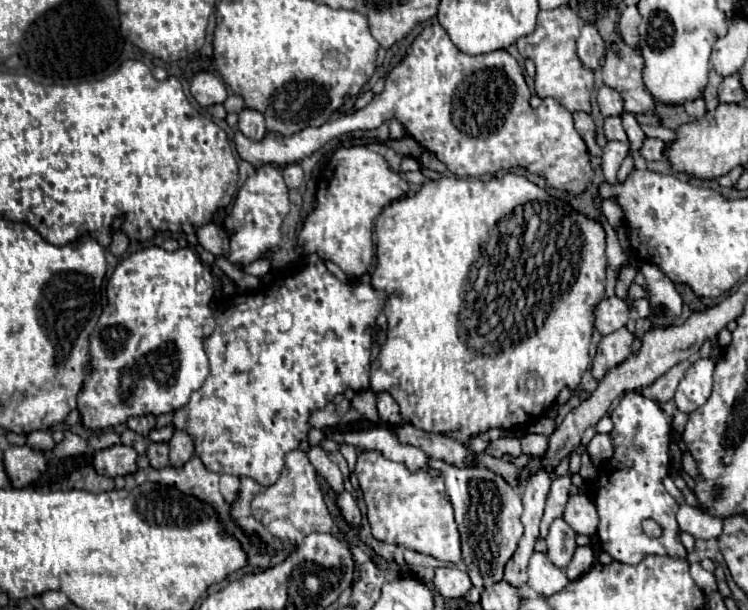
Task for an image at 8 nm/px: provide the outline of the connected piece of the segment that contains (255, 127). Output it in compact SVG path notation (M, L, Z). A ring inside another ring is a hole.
M242 109L238 113L238 129L250 139L262 139L266 135L264 115L256 109Z

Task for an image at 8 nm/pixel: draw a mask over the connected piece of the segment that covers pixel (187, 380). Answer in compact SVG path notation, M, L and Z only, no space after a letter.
M150 247L120 261L108 281L108 305L90 333L90 357L94 371L88 373L86 389L78 395L82 423L88 429L98 431L114 427L136 415L172 413L186 405L190 395L202 387L202 381L208 375L204 339L208 339L214 331L212 275L210 267L196 257L193 249L168 253L162 247Z

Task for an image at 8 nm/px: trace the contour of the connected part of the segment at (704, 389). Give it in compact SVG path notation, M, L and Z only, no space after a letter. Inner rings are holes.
M698 359L690 365L674 395L674 403L680 411L692 413L706 403L712 393L712 373L714 363L710 359Z

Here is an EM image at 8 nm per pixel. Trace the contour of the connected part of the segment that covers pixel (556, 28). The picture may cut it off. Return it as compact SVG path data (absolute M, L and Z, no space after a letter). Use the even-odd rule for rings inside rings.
M562 5L552 11L540 11L536 31L532 35L520 37L516 47L524 59L532 59L536 65L536 93L538 97L552 97L564 105L570 113L584 111L590 113L590 95L594 91L594 69L584 67L578 53L576 41L580 35L582 19L574 9Z

